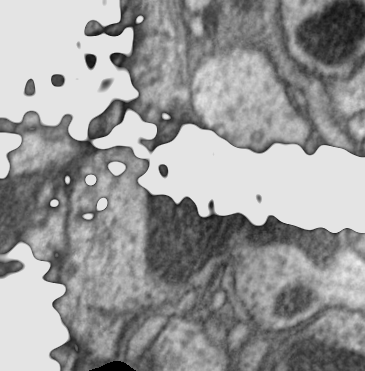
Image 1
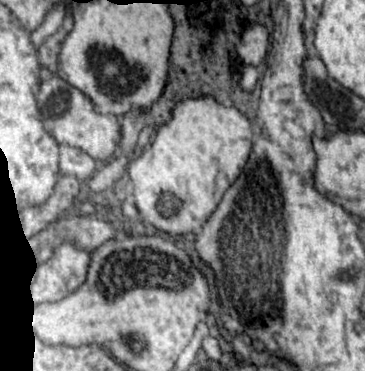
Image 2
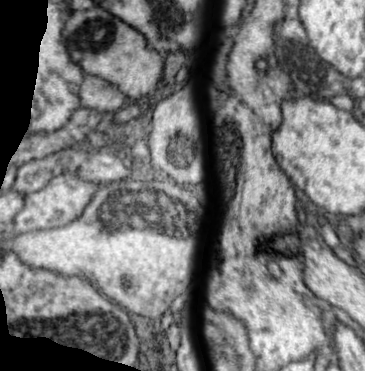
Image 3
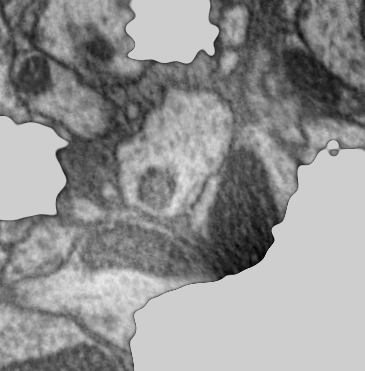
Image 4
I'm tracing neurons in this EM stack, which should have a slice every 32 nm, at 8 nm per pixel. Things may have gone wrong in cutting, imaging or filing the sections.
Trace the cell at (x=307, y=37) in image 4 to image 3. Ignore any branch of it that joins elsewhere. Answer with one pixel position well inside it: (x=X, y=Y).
(x=334, y=11)

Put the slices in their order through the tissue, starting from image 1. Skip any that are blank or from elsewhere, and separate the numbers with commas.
1, 2, 3, 4

